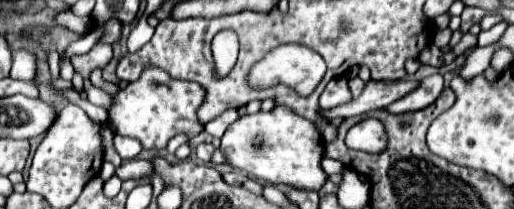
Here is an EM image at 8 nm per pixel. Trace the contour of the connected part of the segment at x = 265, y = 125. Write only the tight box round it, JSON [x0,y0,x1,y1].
[219,105,327,191]

